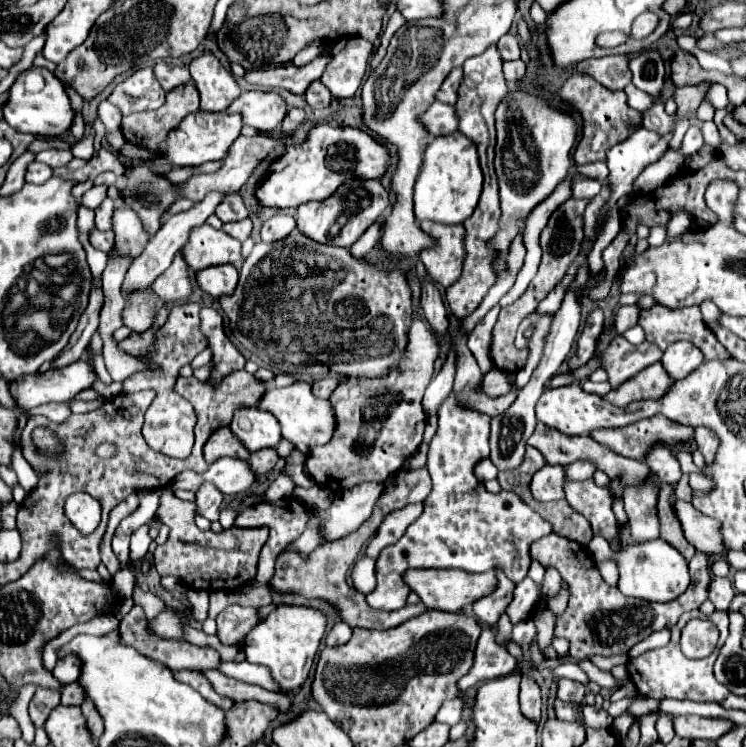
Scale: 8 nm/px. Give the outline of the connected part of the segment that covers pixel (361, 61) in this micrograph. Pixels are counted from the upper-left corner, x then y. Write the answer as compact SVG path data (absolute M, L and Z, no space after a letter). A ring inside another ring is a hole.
M360 37L348 39L346 47L332 57L328 63L322 83L330 87L332 95L340 99L352 97L362 85L364 73L368 69L368 61L372 57L372 43Z

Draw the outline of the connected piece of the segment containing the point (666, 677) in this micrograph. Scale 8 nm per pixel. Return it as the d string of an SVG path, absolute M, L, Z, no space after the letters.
M698 609L696 611L690 611L686 615L682 615L682 619L678 621L678 625L672 627L672 637L670 637L670 643L660 647L660 649L652 649L652 651L646 651L644 655L636 657L636 659L630 659L628 661L628 671L630 671L630 679L636 683L640 695L644 697L656 697L656 699L664 699L664 697L674 697L674 699L692 699L692 701L714 701L714 703L720 703L726 699L728 695L728 689L716 681L714 677L714 671L712 671L712 665L718 657L718 649L722 647L722 643L726 641L728 637L728 613L726 611L714 611L708 619L720 627L720 641L718 641L718 647L716 651L710 655L710 657L704 657L704 659L688 659L680 653L680 631L682 627L694 619L694 617L704 617Z

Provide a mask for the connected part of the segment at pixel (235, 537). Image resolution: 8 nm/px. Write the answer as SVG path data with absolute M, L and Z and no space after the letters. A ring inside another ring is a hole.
M166 487L160 498L160 505L155 517L169 527L166 543L156 548L153 560L156 571L166 577L174 575L192 589L210 589L210 591L230 591L248 583L256 575L258 551L266 543L266 527L240 529L230 527L224 533L216 535L212 531L200 531L195 523L196 505L172 495L172 489Z

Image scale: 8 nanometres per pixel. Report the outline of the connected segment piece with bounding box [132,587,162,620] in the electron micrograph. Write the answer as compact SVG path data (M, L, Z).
M136 587L136 591L132 593L132 599L134 599L136 605L140 605L144 609L147 620L152 619L152 615L158 615L158 609L162 609L160 607L160 597L150 593L150 591L142 591L140 587Z

